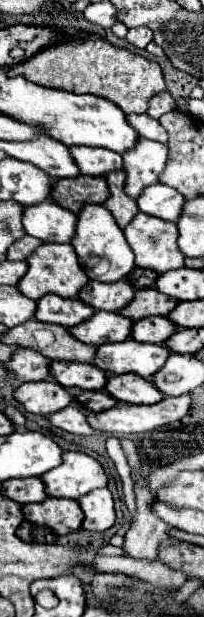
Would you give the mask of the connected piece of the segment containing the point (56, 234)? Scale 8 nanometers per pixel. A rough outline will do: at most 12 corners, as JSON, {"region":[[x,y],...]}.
{"region":[[53,201],[23,207],[23,229],[71,243],[77,215]]}

